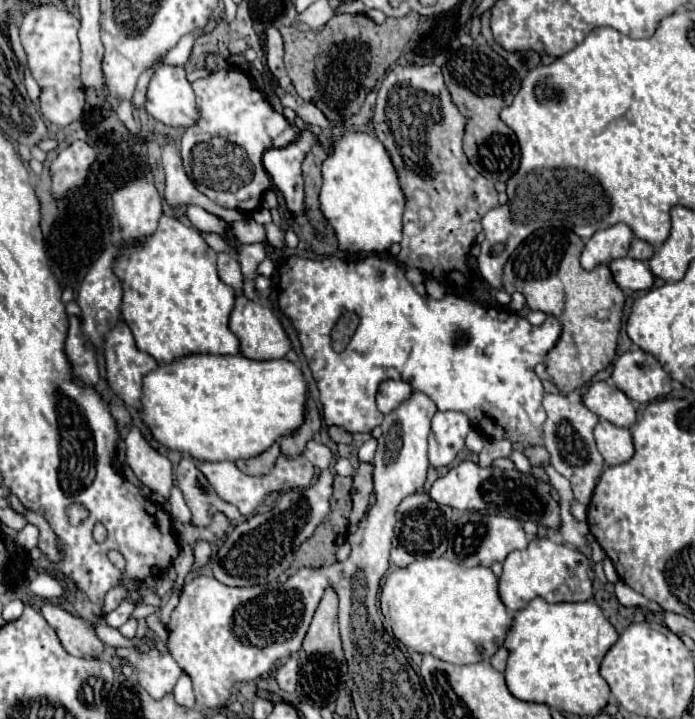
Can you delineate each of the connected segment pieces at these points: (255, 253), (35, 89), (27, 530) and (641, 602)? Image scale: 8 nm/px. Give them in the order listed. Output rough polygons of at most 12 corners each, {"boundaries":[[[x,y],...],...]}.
{"boundaries":[[[265,244],[237,246],[243,294],[255,302],[255,268]],[[25,70],[25,88],[33,104],[39,102],[39,86]],[[27,524],[15,542],[27,550],[37,546],[39,528]],[[623,580],[615,584],[615,594],[623,606],[647,606],[659,610],[655,602],[631,590]]]}

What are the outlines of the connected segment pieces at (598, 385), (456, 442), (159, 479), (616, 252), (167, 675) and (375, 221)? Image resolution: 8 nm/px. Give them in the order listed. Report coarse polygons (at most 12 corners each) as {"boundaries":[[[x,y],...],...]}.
{"boundaries":[[[595,382],[583,404],[599,418],[629,428],[631,400],[611,382]],[[437,412],[429,464],[443,470],[465,446],[463,412]],[[137,428],[125,438],[125,460],[143,486],[165,498],[173,486],[171,462]],[[627,224],[595,232],[581,252],[593,270],[627,256],[633,234]],[[117,646],[117,658],[137,672],[155,698],[169,694],[181,674],[171,654],[155,646]],[[343,132],[319,206],[343,252],[401,242],[403,192],[385,146]]]}

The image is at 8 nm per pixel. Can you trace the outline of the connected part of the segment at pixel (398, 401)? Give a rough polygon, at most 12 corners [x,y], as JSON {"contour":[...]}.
{"contour":[[383,382],[377,408],[383,414],[399,408],[413,388],[409,382]]}

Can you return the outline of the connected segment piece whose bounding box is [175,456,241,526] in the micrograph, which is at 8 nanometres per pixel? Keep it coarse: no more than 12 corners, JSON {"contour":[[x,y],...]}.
{"contour":[[189,456],[175,470],[195,526],[207,526],[215,512],[229,520],[241,514],[223,502]]}

